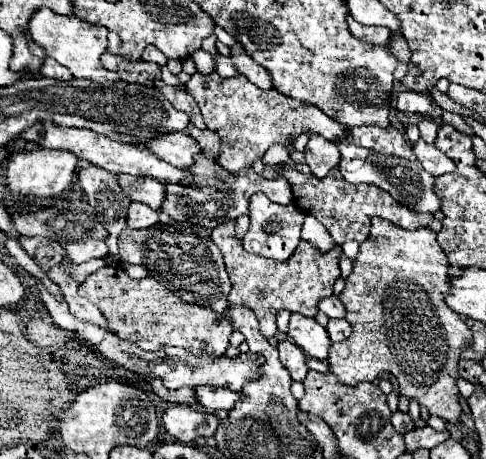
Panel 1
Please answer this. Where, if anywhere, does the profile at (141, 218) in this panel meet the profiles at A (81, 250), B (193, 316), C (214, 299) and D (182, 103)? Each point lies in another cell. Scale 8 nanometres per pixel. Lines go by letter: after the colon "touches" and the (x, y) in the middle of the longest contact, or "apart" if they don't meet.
A: apart
B: apart
C: touches (143, 228)
D: apart

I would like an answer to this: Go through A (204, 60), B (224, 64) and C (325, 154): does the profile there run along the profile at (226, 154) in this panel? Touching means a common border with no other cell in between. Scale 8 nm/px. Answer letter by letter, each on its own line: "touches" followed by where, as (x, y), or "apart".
A: touches (204, 74)
B: touches (225, 77)
C: touches (323, 136)

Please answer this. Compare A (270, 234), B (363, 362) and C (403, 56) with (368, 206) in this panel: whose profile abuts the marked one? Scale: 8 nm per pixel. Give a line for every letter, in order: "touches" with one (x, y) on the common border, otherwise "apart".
A: touches (299, 208)
B: touches (389, 222)
C: apart

